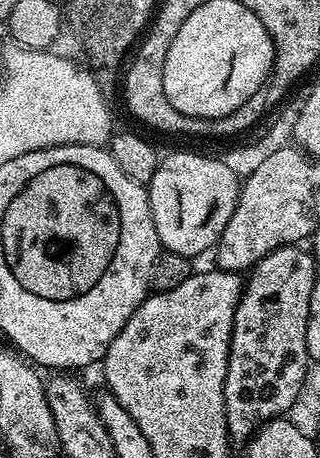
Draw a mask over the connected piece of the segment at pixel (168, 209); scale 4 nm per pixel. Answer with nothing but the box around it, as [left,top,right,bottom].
[147,152,240,258]

